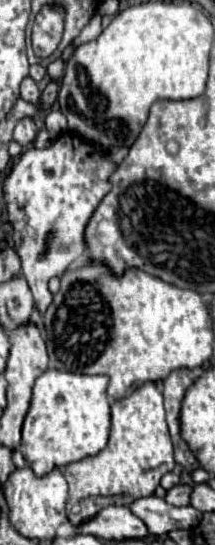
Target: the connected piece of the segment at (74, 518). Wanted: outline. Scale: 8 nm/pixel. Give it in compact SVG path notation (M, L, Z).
M149 381L129 397L117 399L111 405L111 433L107 447L93 457L85 457L63 467L63 475L69 483L69 521L79 525L93 517L99 507L129 505L135 499L153 495L161 477L173 471L173 467L173 443L165 421L161 389L157 383Z

